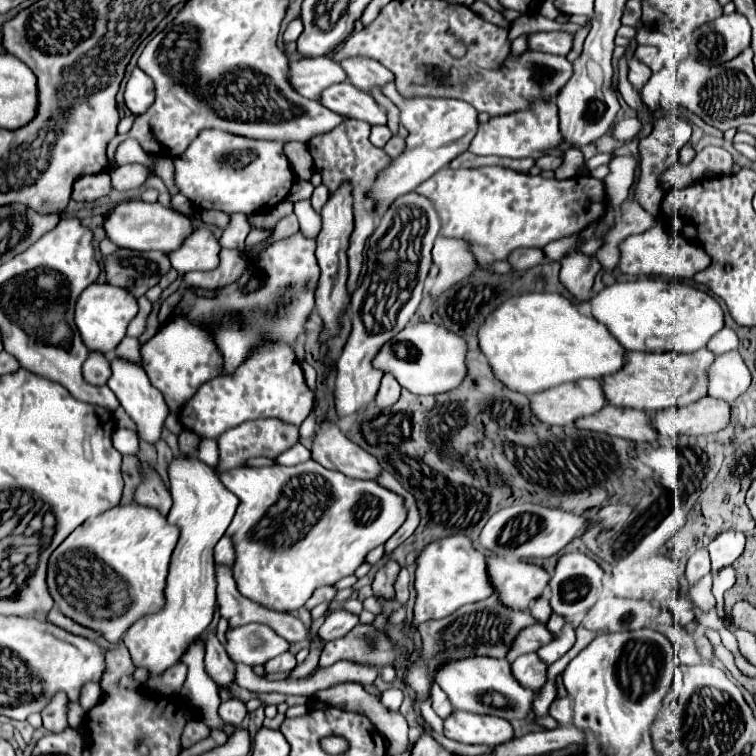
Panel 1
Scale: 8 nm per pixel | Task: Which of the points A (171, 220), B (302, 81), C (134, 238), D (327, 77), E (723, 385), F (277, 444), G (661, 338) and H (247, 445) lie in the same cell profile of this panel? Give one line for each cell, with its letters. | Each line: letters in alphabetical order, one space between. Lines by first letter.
A C
B D
E
F H
G

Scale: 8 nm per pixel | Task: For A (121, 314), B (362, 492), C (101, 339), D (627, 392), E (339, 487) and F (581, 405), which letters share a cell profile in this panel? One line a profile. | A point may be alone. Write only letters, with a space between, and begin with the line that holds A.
A C
B E
D
F

